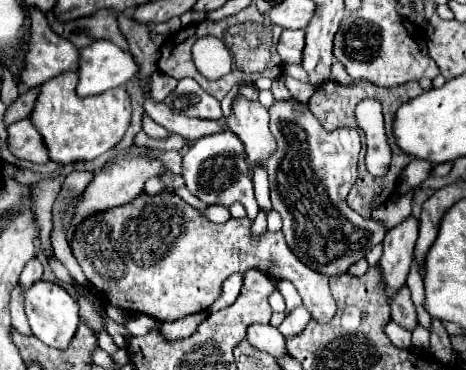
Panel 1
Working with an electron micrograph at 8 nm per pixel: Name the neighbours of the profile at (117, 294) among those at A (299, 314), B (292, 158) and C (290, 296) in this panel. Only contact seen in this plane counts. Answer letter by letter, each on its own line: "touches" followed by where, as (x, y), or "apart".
A: touches (307, 310)
B: touches (299, 258)
C: touches (295, 288)

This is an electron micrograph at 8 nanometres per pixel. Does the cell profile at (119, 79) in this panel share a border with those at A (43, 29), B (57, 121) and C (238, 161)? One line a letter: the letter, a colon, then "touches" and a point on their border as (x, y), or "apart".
A: touches (78, 60)
B: touches (92, 94)
C: apart

